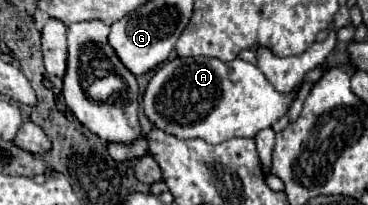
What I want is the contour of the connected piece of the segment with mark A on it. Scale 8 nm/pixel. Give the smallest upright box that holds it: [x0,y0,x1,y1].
[144,57,299,145]

